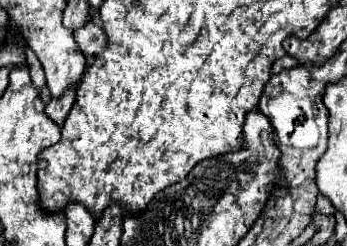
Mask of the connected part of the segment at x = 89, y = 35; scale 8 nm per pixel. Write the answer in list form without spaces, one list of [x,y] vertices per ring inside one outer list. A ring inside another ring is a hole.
[[[89,21],[85,27],[73,31],[74,39],[79,46],[79,49],[87,55],[87,59],[97,57],[107,43],[107,37],[101,29],[101,21]]]

